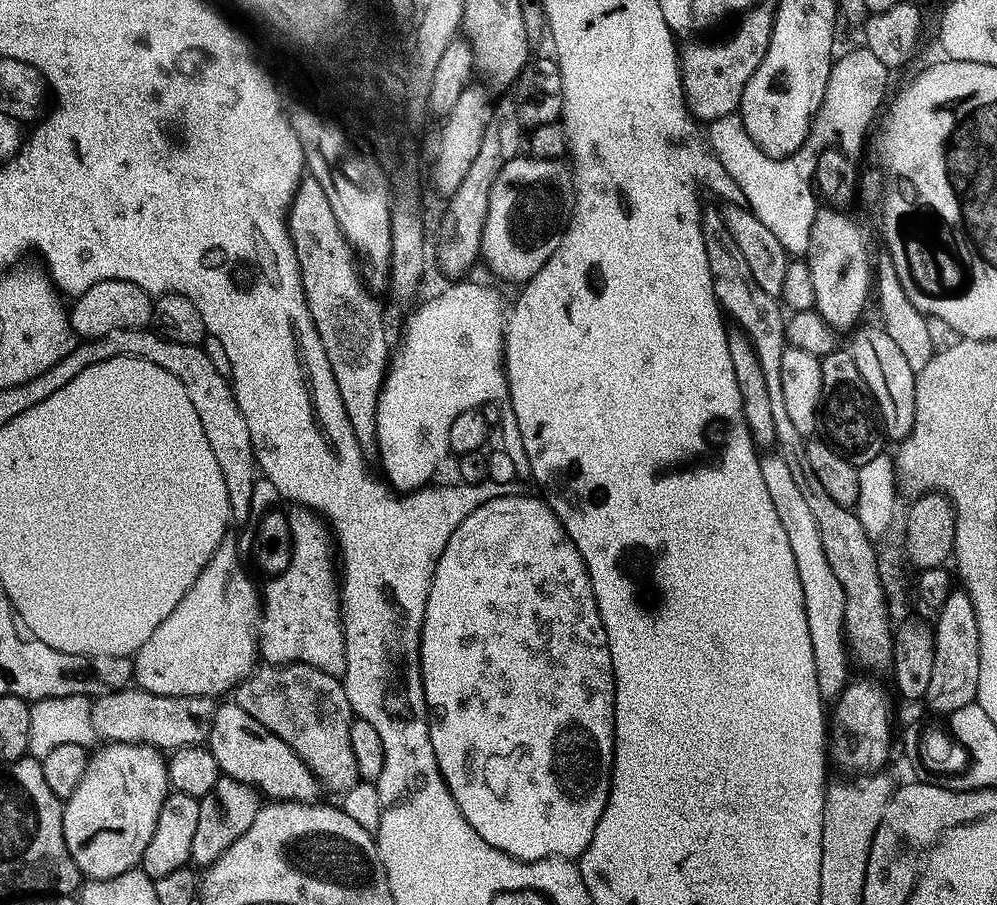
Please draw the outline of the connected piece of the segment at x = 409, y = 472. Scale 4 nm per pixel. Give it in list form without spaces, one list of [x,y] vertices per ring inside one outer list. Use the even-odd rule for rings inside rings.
[[[452,282],[449,288],[441,290],[437,296],[432,296],[412,317],[408,320],[408,329],[404,332],[404,341],[400,344],[400,352],[393,351],[388,361],[388,366],[384,374],[384,384],[380,387],[380,396],[377,398],[376,408],[376,441],[375,455],[380,455],[380,464],[384,467],[384,472],[388,475],[388,480],[396,488],[408,492],[411,488],[420,488],[436,472],[436,467],[444,460],[444,455],[449,455],[448,434],[450,432],[450,422],[458,414],[462,414],[471,408],[479,409],[480,404],[488,404],[491,400],[507,401],[508,384],[504,378],[502,367],[502,357],[504,355],[504,325],[506,323],[506,308],[496,304],[496,292],[492,288],[487,288],[484,284],[464,284],[468,282]]]

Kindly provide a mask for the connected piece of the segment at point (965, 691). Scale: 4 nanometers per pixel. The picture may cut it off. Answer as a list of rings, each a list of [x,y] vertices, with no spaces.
[[[952,590],[944,604],[939,608],[934,625],[934,647],[932,650],[932,669],[923,699],[936,712],[949,714],[958,707],[975,701],[978,684],[978,628],[974,606],[968,593]]]

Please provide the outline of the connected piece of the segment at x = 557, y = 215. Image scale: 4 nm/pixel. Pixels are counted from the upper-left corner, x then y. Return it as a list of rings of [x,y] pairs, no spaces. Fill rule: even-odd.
[[[515,156],[494,178],[480,231],[482,264],[504,280],[527,282],[551,258],[574,203],[574,173],[563,159]]]

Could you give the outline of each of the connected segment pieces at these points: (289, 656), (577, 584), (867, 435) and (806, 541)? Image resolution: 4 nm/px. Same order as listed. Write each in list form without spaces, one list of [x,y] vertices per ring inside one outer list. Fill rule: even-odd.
[[[293,505],[290,510],[286,514],[291,536],[290,561],[282,574],[266,582],[265,592],[263,589],[256,626],[258,652],[270,664],[306,664],[338,676],[344,668],[344,633],[328,530],[319,515],[308,508]]]
[[[539,495],[523,496],[503,496],[494,498],[478,510],[474,510],[464,519],[459,526],[450,533],[446,546],[442,550],[440,559],[436,561],[432,569],[432,585],[426,598],[426,610],[424,611],[424,621],[420,627],[420,681],[424,687],[424,707],[428,722],[428,743],[432,749],[433,756],[436,757],[436,765],[440,768],[440,773],[448,784],[448,794],[454,798],[456,807],[464,815],[464,820],[470,822],[473,833],[481,840],[490,842],[498,850],[510,854],[519,860],[541,860],[547,856],[567,856],[569,858],[579,858],[587,850],[592,841],[593,834],[596,833],[598,822],[602,818],[604,808],[608,805],[608,789],[612,779],[612,751],[614,750],[614,710],[616,709],[616,684],[612,680],[612,659],[608,649],[608,639],[606,630],[602,626],[600,611],[596,605],[596,595],[592,592],[592,583],[588,577],[588,571],[584,565],[583,558],[578,554],[574,542],[566,534],[564,527],[558,522],[558,518],[552,512],[547,502]]]
[[[833,350],[820,357],[820,407],[818,409],[818,428],[823,439],[839,454],[857,465],[865,464],[881,455],[880,440],[882,428],[878,423],[878,413],[872,403],[862,374],[854,362],[851,351]]]
[[[764,454],[760,456],[760,469],[766,482],[766,490],[770,494],[770,499],[774,501],[774,510],[778,510],[782,530],[786,530],[790,550],[794,550],[794,566],[798,566],[798,582],[802,582],[806,622],[810,626],[810,646],[814,650],[818,690],[821,697],[835,698],[840,695],[850,679],[850,656],[844,639],[844,591],[838,578],[834,578],[834,570],[830,570],[830,564],[826,562],[822,538],[818,538],[818,522],[814,522],[814,513],[810,511],[810,505],[803,500],[802,493],[798,491],[786,462],[782,462],[778,454]]]

